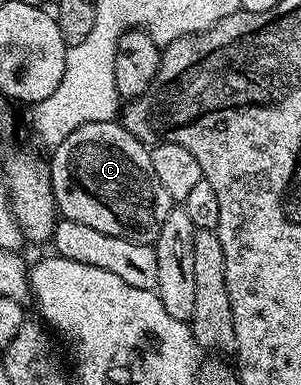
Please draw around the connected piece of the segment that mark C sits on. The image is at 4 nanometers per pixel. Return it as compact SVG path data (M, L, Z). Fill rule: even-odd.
M122 122L81 125L53 148L49 166L55 206L62 218L109 233L109 237L154 244L173 200L153 173L148 144L124 129Z

